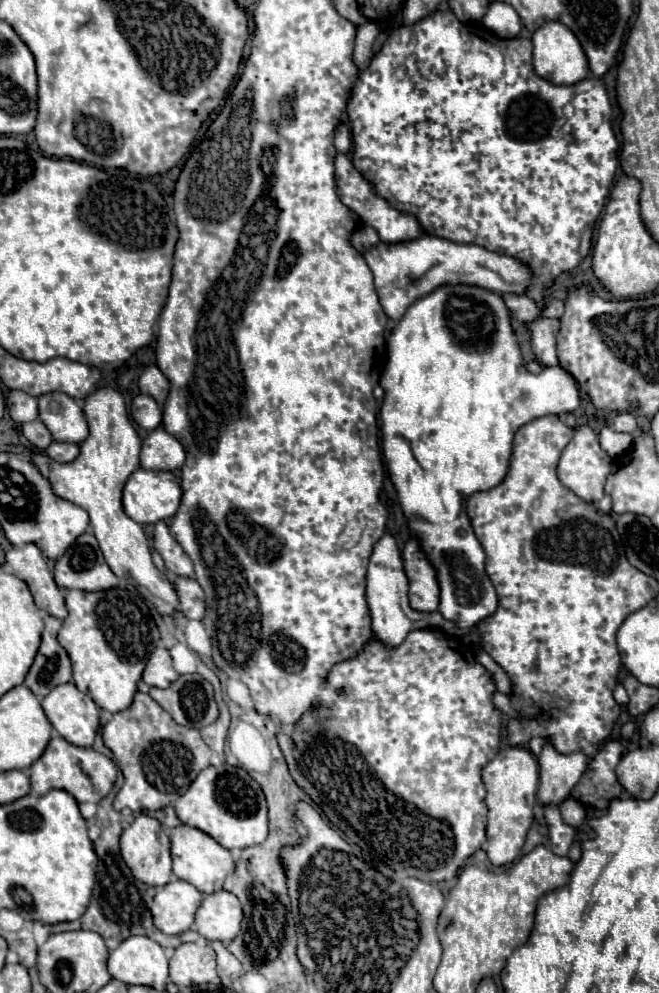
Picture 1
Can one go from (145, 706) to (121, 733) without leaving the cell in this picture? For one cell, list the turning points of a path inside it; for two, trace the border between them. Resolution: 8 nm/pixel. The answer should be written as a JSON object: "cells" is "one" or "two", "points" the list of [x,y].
{"cells":"one","points":[[127,716]]}

